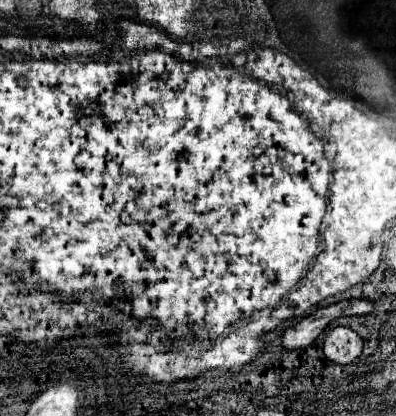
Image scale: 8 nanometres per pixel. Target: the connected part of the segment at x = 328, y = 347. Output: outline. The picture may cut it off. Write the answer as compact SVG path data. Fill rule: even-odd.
M335 326L335 330L327 332L323 340L323 352L331 362L349 364L353 362L363 348L363 340L347 326Z

